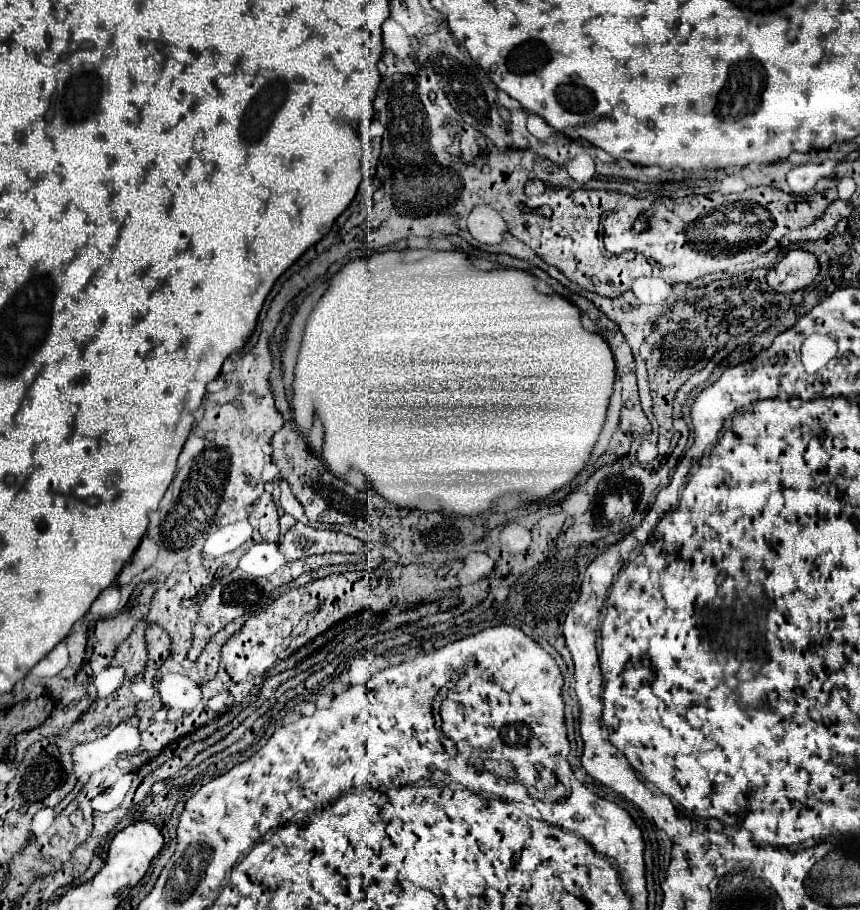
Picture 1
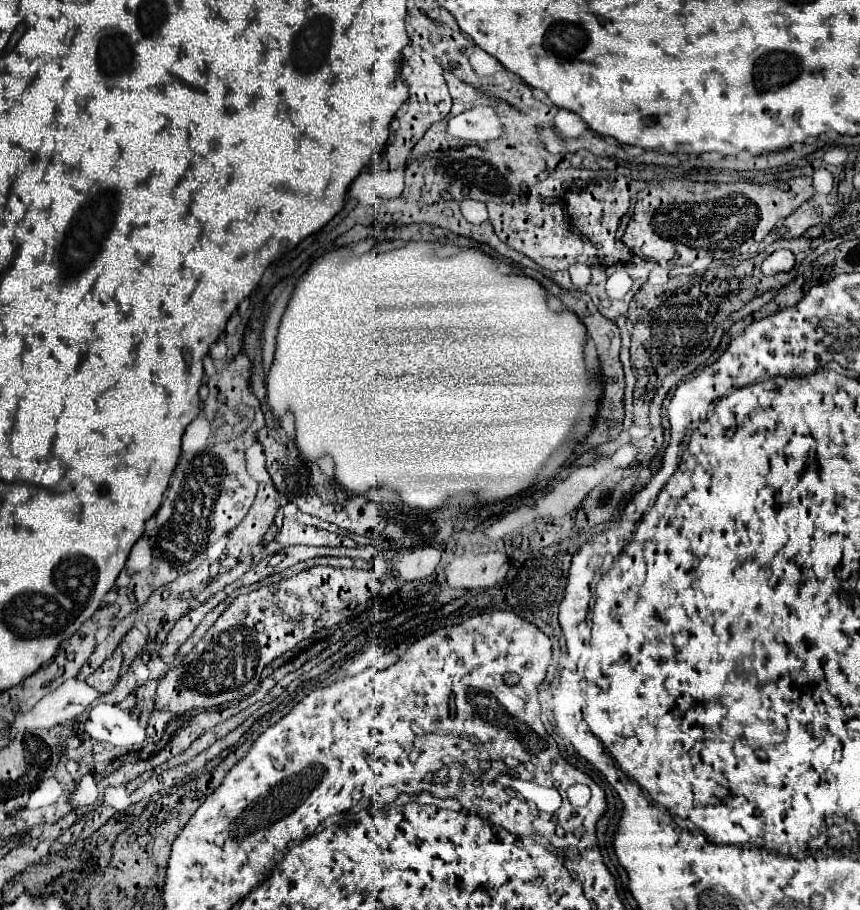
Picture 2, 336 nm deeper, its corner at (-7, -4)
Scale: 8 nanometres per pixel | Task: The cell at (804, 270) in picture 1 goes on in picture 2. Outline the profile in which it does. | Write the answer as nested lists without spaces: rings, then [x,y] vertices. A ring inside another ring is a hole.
[[[786,249],[774,251],[770,257],[762,261],[762,273],[764,275],[776,275],[776,273],[790,273],[794,269],[794,255]]]

